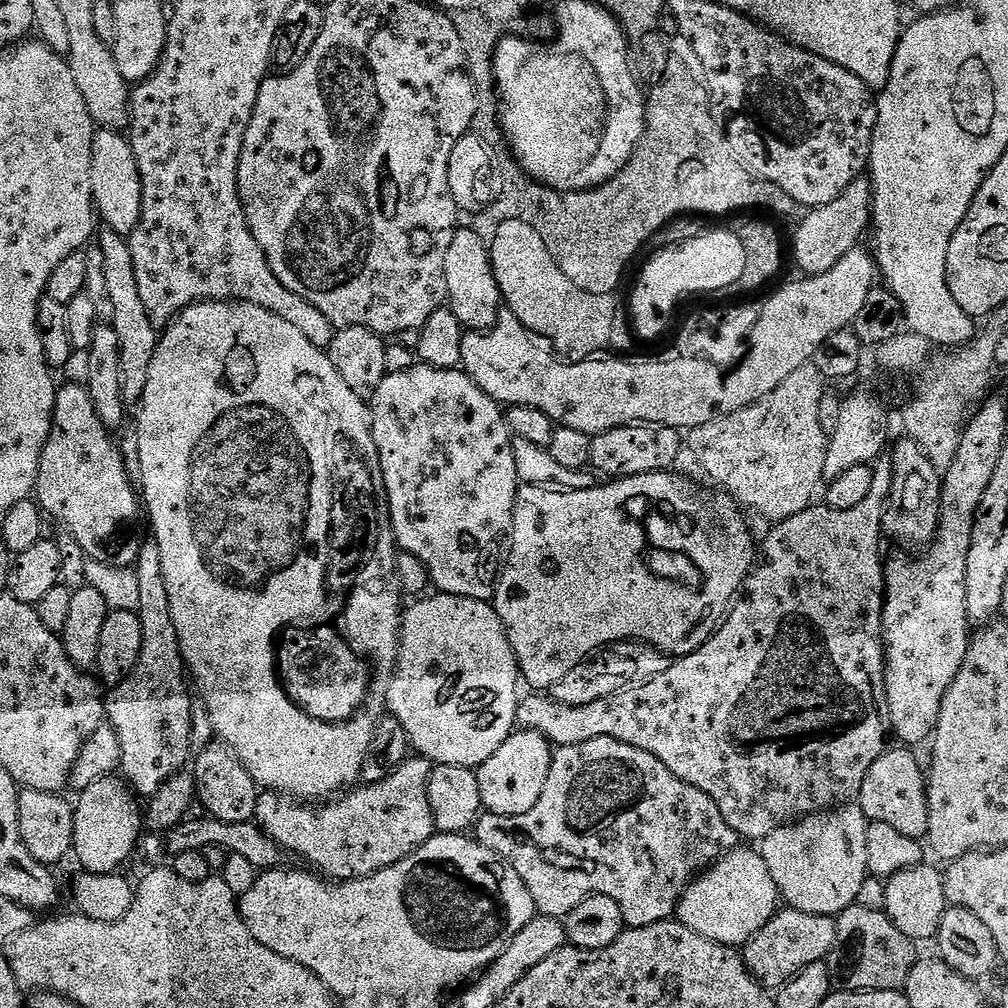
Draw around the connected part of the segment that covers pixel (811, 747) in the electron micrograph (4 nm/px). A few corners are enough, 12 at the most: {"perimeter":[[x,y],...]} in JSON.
{"perimeter":[[884,509],[779,521],[666,674],[523,731],[610,738],[745,841],[886,750]]}

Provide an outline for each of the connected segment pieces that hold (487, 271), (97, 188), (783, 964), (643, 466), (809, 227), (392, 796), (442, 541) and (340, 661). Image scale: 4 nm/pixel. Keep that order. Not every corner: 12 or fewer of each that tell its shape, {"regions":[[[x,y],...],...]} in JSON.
{"regions":[[[457,227],[446,250],[447,307],[468,332],[502,312],[489,245]],[[120,130],[92,137],[92,198],[125,238],[142,218],[142,178]],[[785,907],[743,945],[769,990],[827,961],[836,921]],[[627,424],[592,437],[604,478],[666,472],[682,436],[665,424]],[[872,181],[805,211],[790,240],[804,276],[826,274],[865,239]],[[431,760],[319,806],[264,790],[254,823],[332,882],[437,835]],[[460,368],[370,396],[392,532],[491,601],[516,493],[506,412]],[[332,632],[284,644],[289,698],[316,720],[365,707],[367,671]]]}

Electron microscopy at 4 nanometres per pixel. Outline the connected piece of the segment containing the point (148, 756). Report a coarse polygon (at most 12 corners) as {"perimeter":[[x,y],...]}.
{"perimeter":[[156,539],[142,654],[107,693],[120,772],[151,798],[193,755],[194,706]]}

